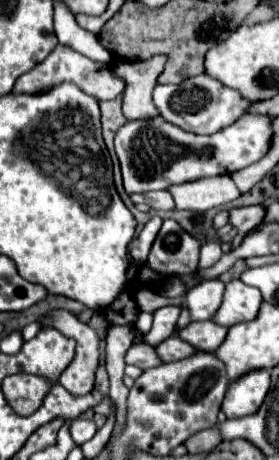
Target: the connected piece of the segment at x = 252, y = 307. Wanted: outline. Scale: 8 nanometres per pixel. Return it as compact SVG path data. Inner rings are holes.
M234 279L226 283L224 301L220 309L216 311L216 317L212 321L222 327L232 327L242 321L250 321L258 315L262 303L262 295L256 287L240 283L240 279Z

